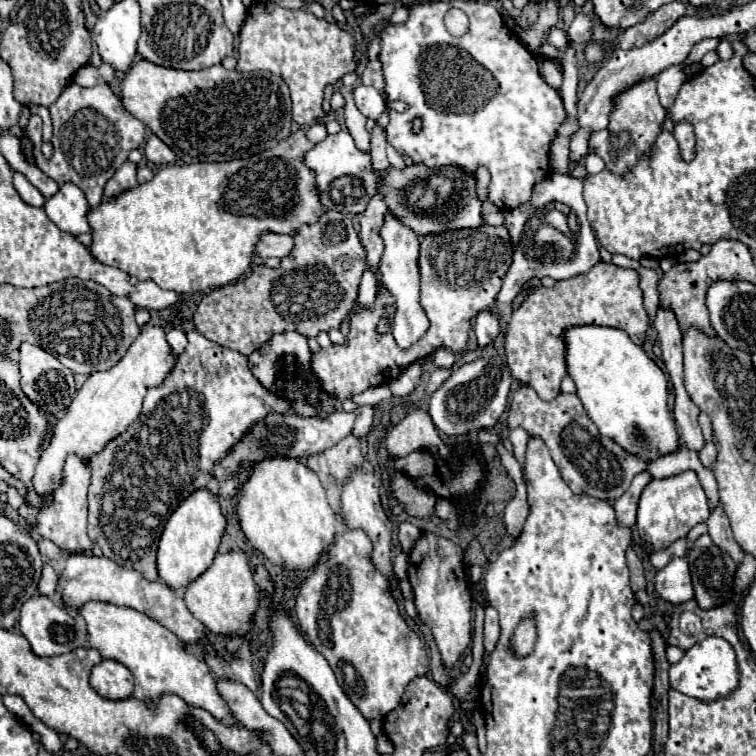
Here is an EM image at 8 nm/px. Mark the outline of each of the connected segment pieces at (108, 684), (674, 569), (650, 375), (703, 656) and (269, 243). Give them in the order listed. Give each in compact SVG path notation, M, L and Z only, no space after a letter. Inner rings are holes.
M102 660L98 666L94 666L94 672L90 676L90 684L102 698L126 700L132 696L134 676L120 662Z
M684 556L670 560L662 570L656 572L654 586L656 586L656 592L660 594L660 598L664 598L672 604L684 604L684 602L692 600L694 588L692 588L688 560Z
M576 326L566 330L566 364L568 374L576 382L578 398L598 426L600 434L612 438L620 444L628 454L652 462L666 454L672 454L680 448L680 434L674 424L674 416L668 408L668 380L660 366L644 352L642 346L634 344L626 332L618 328L604 328L604 326Z
M710 636L694 644L680 662L670 666L668 674L670 674L670 688L676 688L678 692L690 698L698 698L702 702L726 698L738 688L738 662L734 648L724 638L718 636Z
M268 232L268 234L262 236L262 240L258 242L256 254L262 256L262 258L270 258L270 256L286 258L286 256L292 254L292 248L294 248L294 238L292 238L292 236L278 236L278 234Z

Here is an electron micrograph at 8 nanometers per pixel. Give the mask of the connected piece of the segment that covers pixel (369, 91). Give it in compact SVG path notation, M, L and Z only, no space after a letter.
M358 84L356 90L354 90L354 100L356 100L356 106L358 110L366 116L366 118L372 118L372 120L378 120L380 114L384 112L384 100L380 96L380 92L372 86L364 86L364 84Z

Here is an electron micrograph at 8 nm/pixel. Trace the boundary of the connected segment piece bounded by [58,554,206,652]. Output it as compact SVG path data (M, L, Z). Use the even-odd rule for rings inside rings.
M70 554L66 560L66 568L60 574L58 580L58 592L64 606L80 608L90 600L108 602L114 606L128 606L138 612L148 614L150 618L158 620L162 626L170 628L192 652L200 652L202 648L196 644L200 638L204 638L206 628L188 612L184 600L174 596L174 590L168 588L162 582L148 582L140 572L126 570L112 560L86 556L86 554Z

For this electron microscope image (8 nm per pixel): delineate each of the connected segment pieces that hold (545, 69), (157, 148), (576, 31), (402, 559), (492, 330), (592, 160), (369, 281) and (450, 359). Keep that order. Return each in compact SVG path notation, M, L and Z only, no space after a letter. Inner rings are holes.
M542 58L542 60L540 60L540 74L542 74L542 78L544 78L552 88L556 88L556 90L558 90L558 86L560 86L562 80L564 80L564 76L562 76L562 66L560 66L556 60L550 60L550 58Z
M150 136L146 146L144 146L144 154L150 162L164 166L164 164L172 164L176 160L176 154L158 138L158 136Z
M584 12L576 14L574 22L572 22L570 28L568 28L568 38L570 38L570 42L574 42L574 44L586 44L586 42L592 38L592 26L594 26L592 16L588 16L588 14L584 14Z
M400 552L396 558L394 558L394 572L400 580L406 580L406 570L408 570L408 554Z
M482 310L474 320L474 332L480 346L492 344L500 334L500 322L490 310Z
M588 154L586 156L586 160L584 160L584 166L586 166L586 170L590 170L590 174L594 176L594 174L598 174L600 170L604 170L604 160L598 156L598 154Z
M366 270L362 276L362 284L360 284L360 296L358 296L358 304L362 308L374 310L374 300L376 300L376 276Z
M440 348L440 350L436 350L432 360L436 362L436 366L438 366L438 368L446 368L446 370L448 370L448 368L452 368L452 366L454 366L454 362L456 362L454 354L452 354L450 350L446 350L446 348Z

